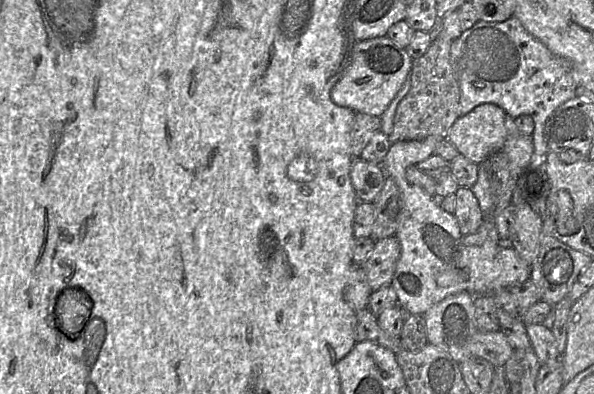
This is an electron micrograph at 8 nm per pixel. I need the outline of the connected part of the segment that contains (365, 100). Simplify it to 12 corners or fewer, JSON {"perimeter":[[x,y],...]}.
{"perimeter":[[387,36],[352,41],[331,99],[380,117],[413,59]]}

